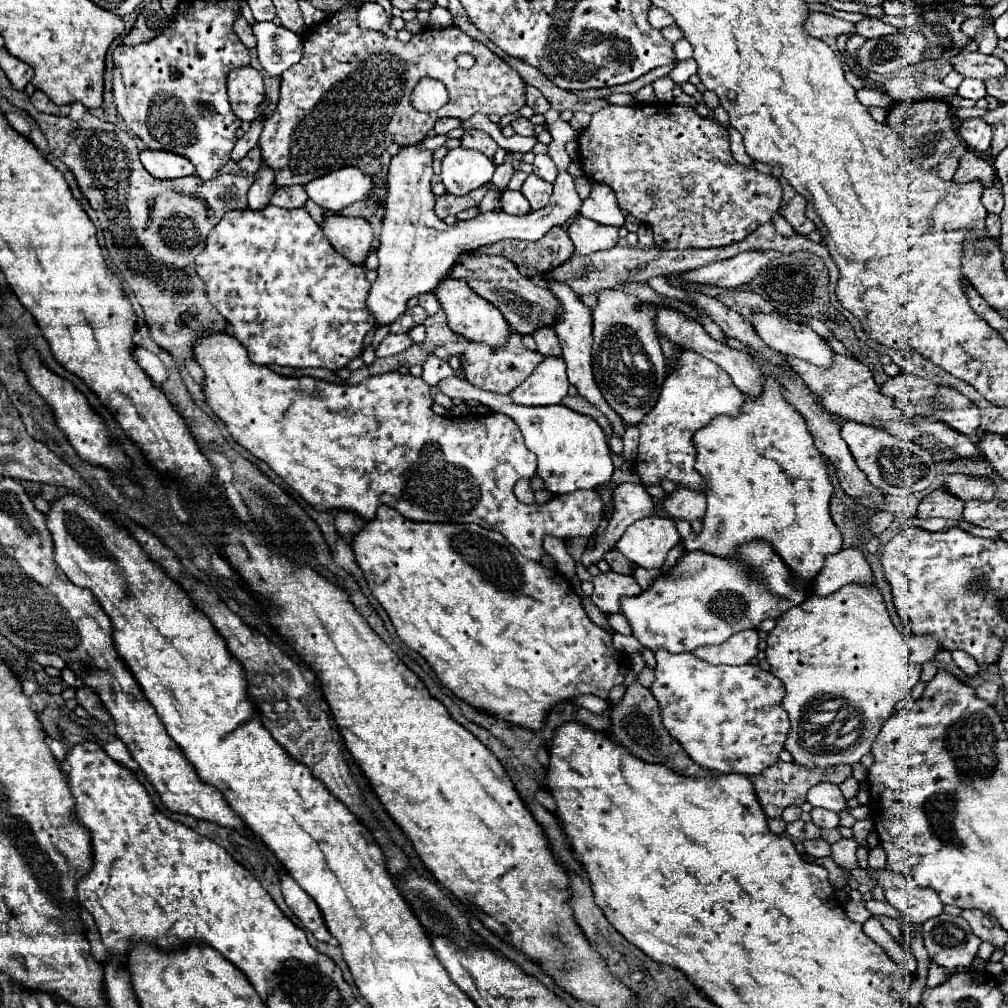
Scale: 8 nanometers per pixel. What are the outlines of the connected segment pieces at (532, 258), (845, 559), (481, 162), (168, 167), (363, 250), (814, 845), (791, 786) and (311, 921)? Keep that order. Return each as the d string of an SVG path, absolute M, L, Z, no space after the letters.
M554 227L546 233L546 237L538 241L496 241L494 245L486 245L478 249L488 255L504 255L508 257L522 275L532 277L536 273L546 273L566 263L574 255L574 243L562 227Z
M858 547L842 549L830 557L826 557L824 569L818 573L814 583L814 593L820 597L828 597L846 583L874 583L870 565L864 553Z
M456 147L442 159L442 183L452 195L466 195L486 183L494 175L494 161L474 149Z
M142 151L140 161L156 179L176 179L194 173L194 165L188 157L174 155L170 151Z
M338 213L324 215L320 223L326 239L348 261L362 265L372 247L372 227L364 217L344 217Z
M812 839L804 841L804 849L812 857L828 857L830 855L830 845L824 839Z
M778 761L772 767L766 767L758 775L750 775L750 779L754 783L754 789L758 793L758 801L764 809L766 817L780 817L784 807L788 807L788 805L802 805L804 803L802 795L806 795L806 791L812 785L816 785L818 781L830 781L834 785L840 785L850 777L852 777L852 767L850 765L838 765L838 767L832 767L832 769L806 769L806 767L800 767L796 763L782 763L782 761Z
M286 873L282 875L282 895L286 899L286 905L292 909L292 913L302 921L302 925L308 931L312 931L312 935L318 941L330 941L332 939L332 935L330 935L314 899L310 895L306 895L298 887L298 883L292 877L288 877Z

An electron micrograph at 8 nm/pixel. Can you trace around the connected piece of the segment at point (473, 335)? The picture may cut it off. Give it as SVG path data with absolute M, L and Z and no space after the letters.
M446 279L434 289L434 293L442 309L446 311L448 325L454 333L466 337L468 341L490 345L492 349L504 347L506 339L510 339L512 329L510 325L506 325L506 319L502 317L502 313L498 313L498 309L494 309L494 305L490 305L488 301L482 301L482 297L478 297L462 279Z

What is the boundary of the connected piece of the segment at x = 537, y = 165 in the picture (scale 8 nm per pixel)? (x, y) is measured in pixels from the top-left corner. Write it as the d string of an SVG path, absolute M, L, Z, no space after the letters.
M536 155L536 159L534 159L534 173L538 177L542 177L544 181L554 183L554 179L556 179L556 165L550 159L550 155Z

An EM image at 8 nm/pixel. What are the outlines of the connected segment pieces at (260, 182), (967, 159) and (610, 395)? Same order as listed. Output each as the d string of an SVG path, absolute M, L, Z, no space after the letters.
M266 163L260 165L256 181L252 183L248 191L248 207L250 209L264 209L270 203L270 197L274 195L278 187L274 185L274 169L270 169Z
M966 151L960 157L960 167L954 173L954 181L968 183L974 179L980 179L984 183L984 187L990 187L994 183L994 169L988 159L978 157L978 153L974 153L974 151Z
M600 289L598 303L592 311L594 345L592 369L598 389L626 425L638 425L642 417L656 405L662 383L666 379L666 359L654 331L654 311L634 295L620 289Z

